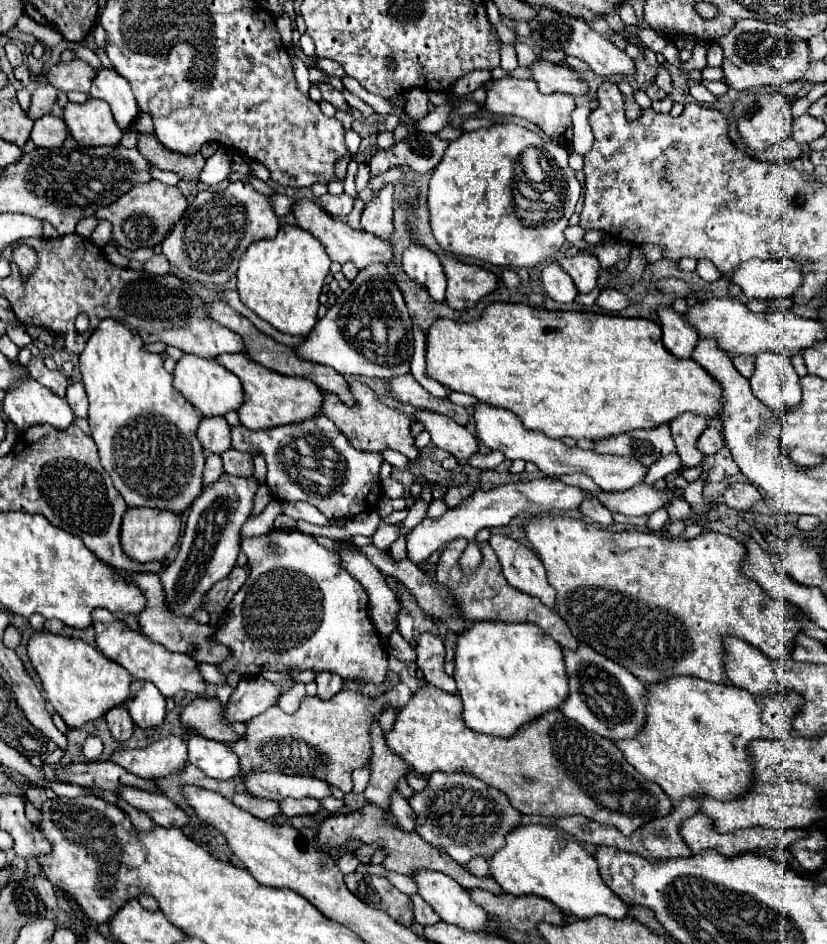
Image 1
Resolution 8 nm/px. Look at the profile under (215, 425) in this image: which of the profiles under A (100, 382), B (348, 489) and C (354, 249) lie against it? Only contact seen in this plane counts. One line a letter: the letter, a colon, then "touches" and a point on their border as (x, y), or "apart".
A: touches (198, 438)
B: touches (230, 437)
C: apart

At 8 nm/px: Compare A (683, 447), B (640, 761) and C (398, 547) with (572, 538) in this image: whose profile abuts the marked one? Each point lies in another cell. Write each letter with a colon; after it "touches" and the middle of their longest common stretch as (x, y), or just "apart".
A: apart
B: touches (687, 674)
C: apart

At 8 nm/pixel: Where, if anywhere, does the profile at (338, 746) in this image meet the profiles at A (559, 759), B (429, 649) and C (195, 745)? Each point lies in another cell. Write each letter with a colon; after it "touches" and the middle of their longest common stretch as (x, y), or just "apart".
A: touches (405, 704)
B: apart
C: touches (237, 758)

